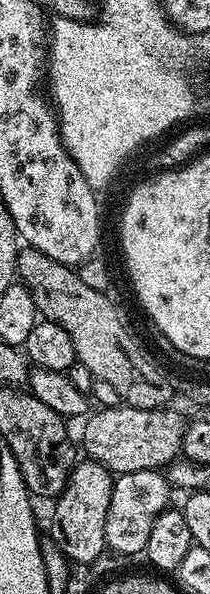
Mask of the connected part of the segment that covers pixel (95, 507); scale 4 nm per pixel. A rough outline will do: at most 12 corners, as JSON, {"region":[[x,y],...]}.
{"region":[[77,461],[50,537],[69,563],[106,547],[114,474]]}

